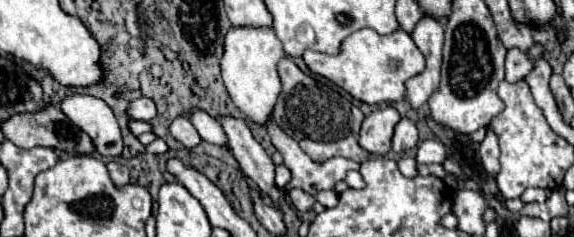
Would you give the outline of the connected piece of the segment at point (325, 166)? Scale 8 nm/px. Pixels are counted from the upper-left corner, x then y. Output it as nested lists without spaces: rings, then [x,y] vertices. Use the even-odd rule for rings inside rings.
[[[272,116],[266,120],[266,130],[268,130],[268,136],[270,136],[270,140],[272,140],[274,148],[282,154],[284,164],[286,164],[286,166],[288,166],[288,170],[292,172],[292,180],[284,186],[284,190],[286,190],[286,192],[290,192],[292,188],[300,188],[300,190],[304,190],[304,192],[308,192],[308,194],[316,196],[320,190],[334,188],[334,184],[336,184],[336,182],[344,180],[348,170],[358,170],[358,168],[360,168],[360,166],[358,166],[358,162],[354,162],[354,160],[350,160],[350,158],[330,158],[330,160],[322,162],[322,164],[312,162],[312,160],[310,160],[310,158],[302,152],[302,148],[298,146],[298,142],[296,142],[294,138],[290,138],[288,134],[284,134],[284,130],[282,130],[282,128],[280,128],[274,120],[272,120]]]

